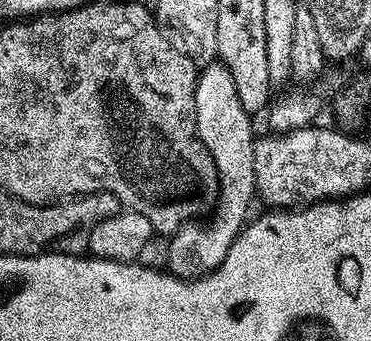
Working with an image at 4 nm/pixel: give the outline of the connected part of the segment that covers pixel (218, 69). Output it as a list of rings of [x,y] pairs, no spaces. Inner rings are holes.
[[[222,62],[203,65],[196,78],[196,132],[216,162],[220,197],[207,222],[186,223],[171,235],[167,271],[173,276],[184,280],[199,279],[220,268],[230,246],[247,225],[252,199],[255,201],[258,196],[256,140],[252,136],[252,120],[253,117],[244,109],[238,90],[234,88],[234,77],[230,75],[228,67]]]

